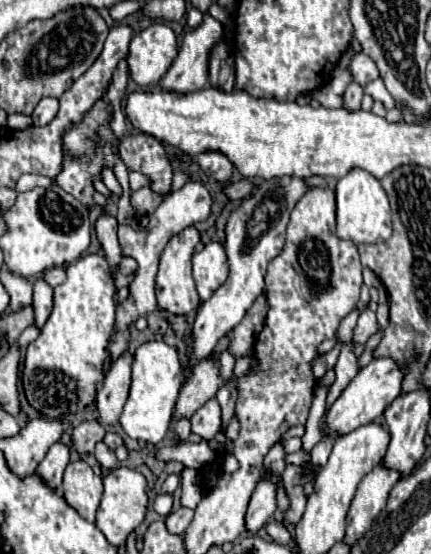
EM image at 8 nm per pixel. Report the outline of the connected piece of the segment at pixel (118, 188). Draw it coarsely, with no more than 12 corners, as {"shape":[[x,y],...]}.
{"shape":[[104,169],[102,181],[114,193],[122,195],[122,185],[110,169]]}

